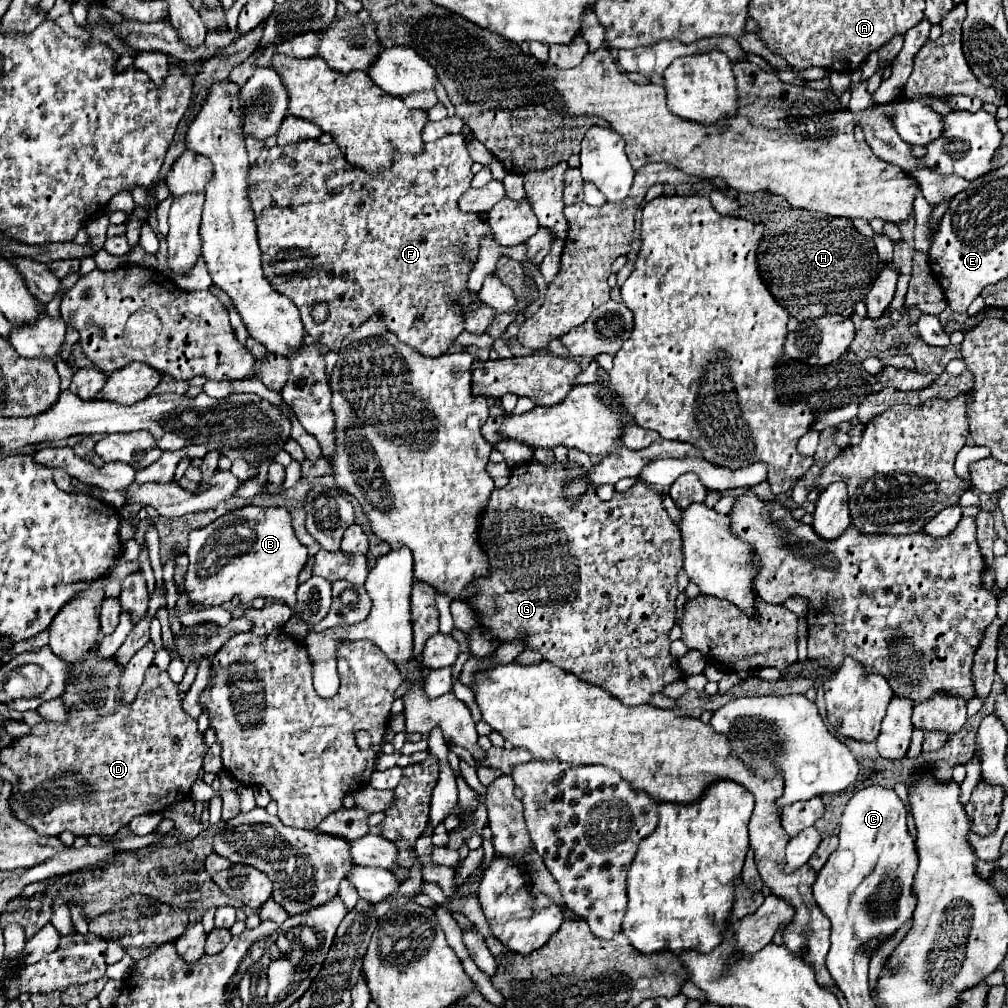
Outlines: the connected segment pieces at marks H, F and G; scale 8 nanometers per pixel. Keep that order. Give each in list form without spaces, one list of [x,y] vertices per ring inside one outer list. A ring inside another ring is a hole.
[[[772,192],[738,194],[738,202],[740,210],[734,216],[764,222],[764,238],[760,240],[758,246],[758,266],[770,292],[790,312],[790,316],[806,320],[806,318],[820,318],[826,312],[836,312],[842,316],[854,314],[856,302],[866,298],[880,264],[872,238],[864,238],[848,218],[822,216],[808,210],[792,208],[782,196],[776,196]]]
[[[446,134],[446,136],[438,138],[436,142],[428,142],[428,144],[424,144],[424,152],[420,152],[418,156],[394,152],[392,166],[386,168],[384,172],[376,172],[376,174],[370,174],[360,166],[352,166],[344,158],[344,154],[340,152],[340,148],[336,144],[320,144],[318,140],[304,140],[304,142],[296,142],[296,144],[264,148],[260,152],[258,160],[250,166],[250,174],[248,174],[248,196],[250,196],[252,208],[254,208],[258,242],[260,242],[260,250],[262,250],[264,276],[268,278],[268,282],[272,284],[274,290],[288,296],[298,306],[304,330],[316,342],[326,346],[328,350],[338,352],[340,342],[344,340],[344,336],[348,336],[352,332],[352,328],[358,328],[364,320],[370,318],[370,314],[380,312],[386,316],[388,330],[394,332],[398,336],[398,340],[414,346],[418,352],[422,352],[426,356],[442,356],[448,350],[448,346],[458,338],[458,334],[464,330],[466,308],[470,304],[484,306],[484,302],[480,302],[480,298],[478,298],[478,292],[468,290],[468,274],[478,258],[482,238],[494,238],[494,234],[490,232],[490,224],[486,220],[480,220],[478,214],[462,212],[458,208],[458,198],[470,188],[470,182],[474,176],[470,168],[472,168],[472,158],[466,152],[466,138],[462,134]],[[320,302],[324,302],[330,308],[330,314],[324,322],[316,322],[312,318],[312,308]]]
[[[564,458],[562,462],[554,460],[550,464],[542,464],[538,460],[530,460],[518,466],[512,466],[512,474],[508,476],[508,484],[504,488],[494,488],[486,510],[480,514],[478,520],[478,542],[488,556],[490,562],[490,574],[482,578],[474,578],[470,582],[470,592],[468,592],[468,606],[474,608],[478,622],[482,628],[486,628],[496,640],[500,642],[514,642],[520,634],[524,634],[524,646],[530,650],[536,650],[542,654],[542,658],[550,664],[558,664],[562,670],[576,674],[578,678],[604,688],[610,692],[614,698],[618,698],[626,706],[636,706],[636,704],[648,704],[650,696],[660,692],[668,682],[680,680],[680,668],[672,666],[674,660],[670,656],[670,640],[668,632],[676,624],[676,596],[678,596],[678,586],[676,586],[676,574],[682,568],[682,542],[676,524],[668,516],[664,504],[662,504],[662,492],[652,490],[648,484],[638,480],[632,488],[628,488],[622,494],[614,494],[612,500],[602,502],[596,492],[586,492],[578,504],[570,504],[564,494],[564,484],[570,484],[570,480],[586,480],[586,468],[570,462]]]

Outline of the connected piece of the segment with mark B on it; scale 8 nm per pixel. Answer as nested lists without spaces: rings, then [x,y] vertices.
[[[244,506],[228,512],[208,526],[190,532],[186,554],[190,566],[184,590],[190,592],[190,600],[196,604],[208,608],[238,596],[240,604],[250,606],[254,598],[262,596],[282,600],[296,612],[298,574],[308,560],[308,548],[296,538],[288,508]]]

